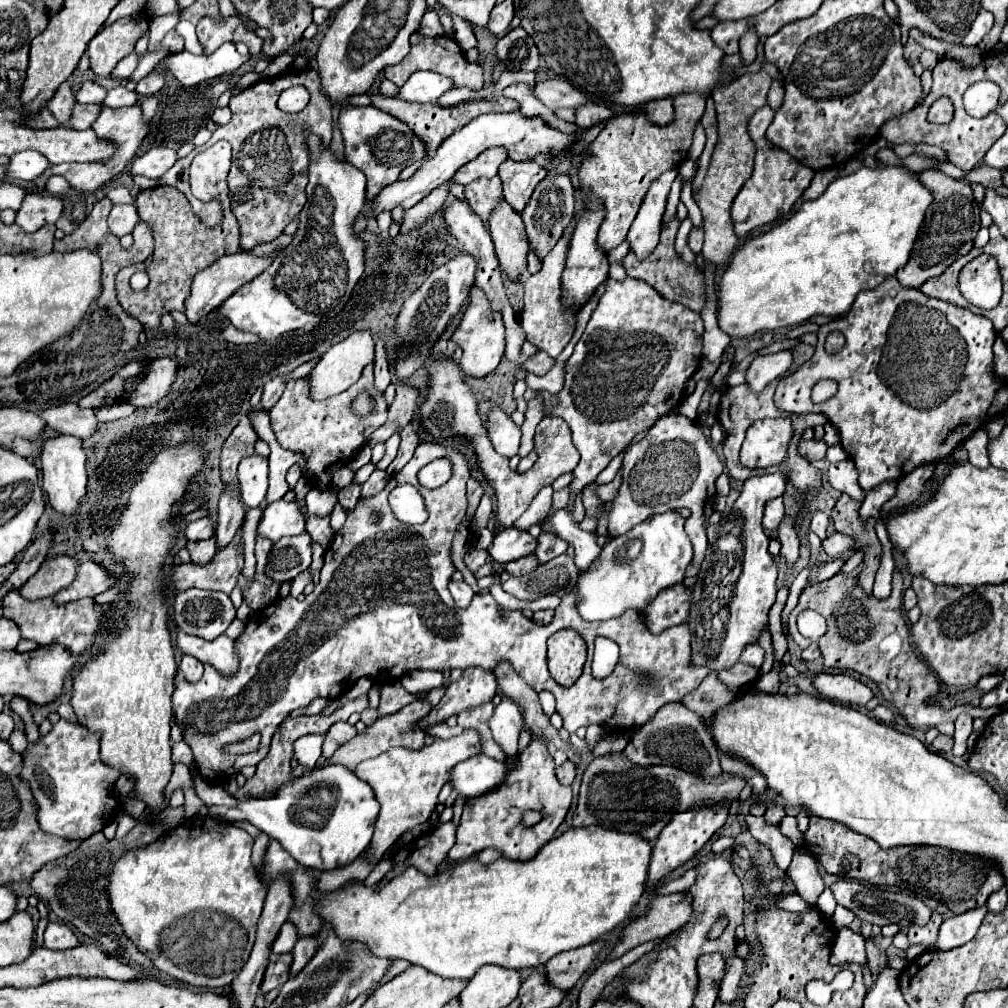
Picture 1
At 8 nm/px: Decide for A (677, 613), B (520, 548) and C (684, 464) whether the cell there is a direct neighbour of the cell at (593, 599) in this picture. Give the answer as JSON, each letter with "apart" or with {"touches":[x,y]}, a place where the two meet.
{"A":{"touches":[658,594]},"B":"apart","C":{"touches":[641,521]}}

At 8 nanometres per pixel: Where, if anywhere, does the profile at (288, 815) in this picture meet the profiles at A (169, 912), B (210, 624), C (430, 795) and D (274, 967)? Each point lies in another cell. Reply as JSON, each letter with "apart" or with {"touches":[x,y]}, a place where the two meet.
{"A":{"touches":[222,820]},"B":"apart","C":{"touches":[376,801]},"D":"apart"}

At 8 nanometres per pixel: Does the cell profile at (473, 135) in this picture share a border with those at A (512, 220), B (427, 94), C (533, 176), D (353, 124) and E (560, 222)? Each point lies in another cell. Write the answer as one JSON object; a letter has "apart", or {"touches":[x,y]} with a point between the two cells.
{"A":"apart","B":"apart","C":{"touches":[531,160]},"D":{"touches":[384,187]},"E":{"touches":[559,173]}}

